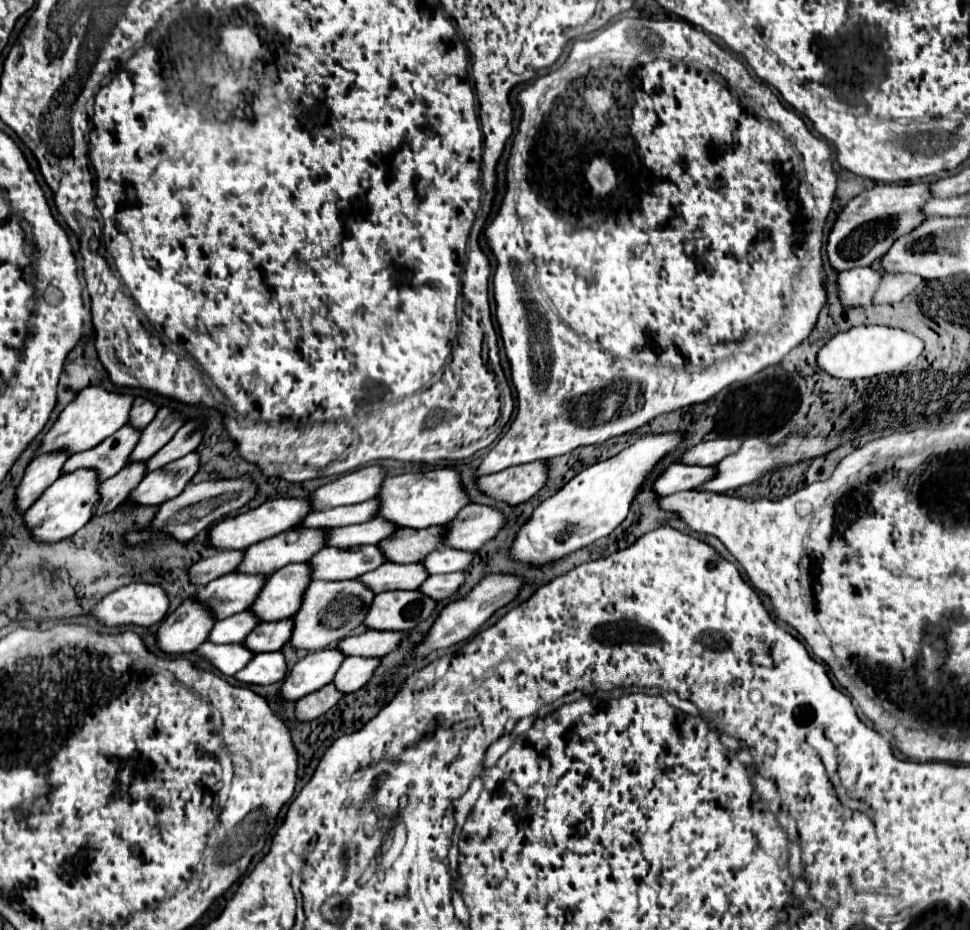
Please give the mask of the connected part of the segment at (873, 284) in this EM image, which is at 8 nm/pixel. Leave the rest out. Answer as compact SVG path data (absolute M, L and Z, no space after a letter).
M852 268L840 272L838 276L838 296L844 306L868 306L872 304L874 290L878 290L878 282L882 274L874 268Z

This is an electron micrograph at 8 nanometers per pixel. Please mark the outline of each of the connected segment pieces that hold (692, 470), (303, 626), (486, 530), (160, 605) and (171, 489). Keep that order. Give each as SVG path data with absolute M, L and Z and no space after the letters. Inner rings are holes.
M672 464L662 476L656 480L654 490L660 496L670 496L676 492L696 490L698 486L706 484L710 478L714 478L716 468L714 466L688 466L688 464Z
M358 578L344 582L310 582L310 586L304 592L302 606L294 616L294 634L290 638L290 644L294 648L304 648L310 652L336 646L342 638L348 636L348 632L356 630L364 622L372 600L374 592Z
M468 504L450 524L444 544L460 550L480 550L506 526L504 512L486 504Z
M128 584L106 594L90 612L106 626L152 626L168 614L168 594L154 584Z
M190 452L184 458L172 462L170 466L146 474L138 488L130 494L130 500L142 506L162 504L182 494L184 486L192 482L196 472L198 472L198 452Z

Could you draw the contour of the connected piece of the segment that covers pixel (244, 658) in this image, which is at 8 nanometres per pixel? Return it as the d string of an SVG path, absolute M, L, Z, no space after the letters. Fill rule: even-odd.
M204 642L198 648L198 654L204 656L206 660L210 660L226 676L234 676L254 658L254 652L248 650L242 642L238 642L238 644Z

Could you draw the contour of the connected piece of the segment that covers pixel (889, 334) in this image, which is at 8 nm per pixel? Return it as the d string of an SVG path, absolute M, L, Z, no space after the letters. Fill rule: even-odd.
M858 326L848 332L836 334L822 350L818 352L818 364L822 370L836 378L846 380L858 380L858 378L870 378L878 374L892 374L906 368L910 362L914 362L924 350L924 342L900 328L888 328L888 326Z

